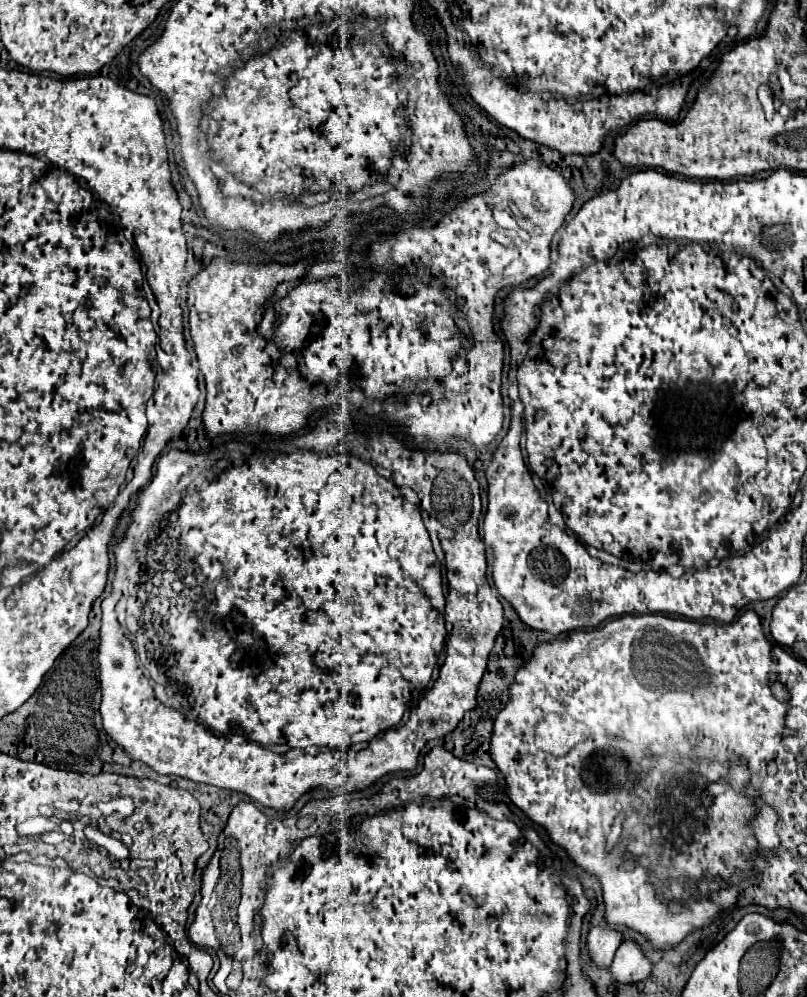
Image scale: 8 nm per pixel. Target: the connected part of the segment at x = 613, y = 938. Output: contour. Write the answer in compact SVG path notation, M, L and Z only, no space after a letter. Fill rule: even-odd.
M592 926L590 934L586 938L586 948L588 948L588 954L590 954L592 962L598 968L608 968L612 964L612 958L616 954L620 942L622 942L620 932L612 930L612 928Z

